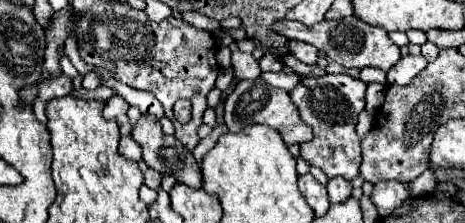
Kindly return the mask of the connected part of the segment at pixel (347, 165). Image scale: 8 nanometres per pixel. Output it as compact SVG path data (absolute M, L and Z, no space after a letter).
M324 74L320 78L304 78L302 86L296 86L290 96L300 110L300 118L312 126L314 138L300 146L300 156L310 164L324 170L328 178L344 176L356 178L360 174L362 154L360 138L356 136L358 114L364 110L366 84L360 78L348 74Z

